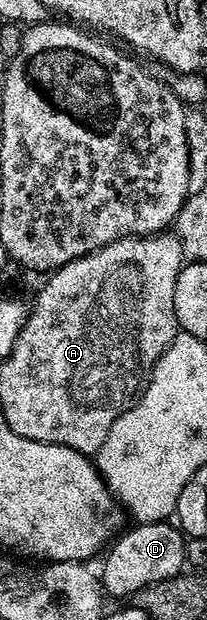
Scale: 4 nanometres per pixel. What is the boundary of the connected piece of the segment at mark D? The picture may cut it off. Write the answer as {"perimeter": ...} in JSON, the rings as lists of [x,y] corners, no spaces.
{"perimeter":[[[172,521],[142,522],[130,527],[130,530],[126,529],[103,554],[105,563],[102,564],[101,570],[99,569],[99,581],[102,591],[108,597],[110,594],[113,598],[132,599],[143,588],[159,580],[173,578],[182,573],[187,566],[185,560],[187,538]]]}

